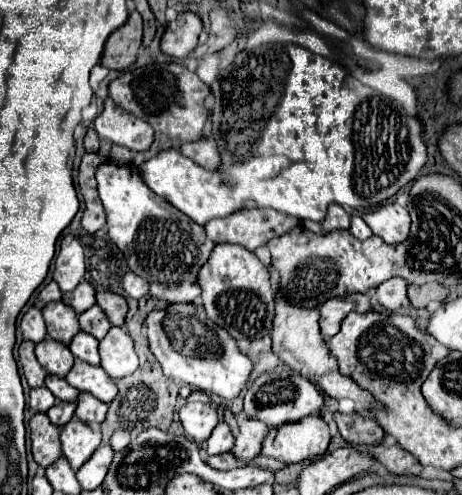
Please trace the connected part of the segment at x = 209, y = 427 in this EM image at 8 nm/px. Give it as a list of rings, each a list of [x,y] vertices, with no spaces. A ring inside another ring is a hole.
[[[187,403],[179,409],[179,417],[185,431],[197,443],[203,443],[217,425],[217,407],[211,403]]]

